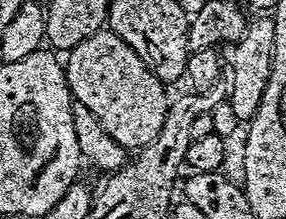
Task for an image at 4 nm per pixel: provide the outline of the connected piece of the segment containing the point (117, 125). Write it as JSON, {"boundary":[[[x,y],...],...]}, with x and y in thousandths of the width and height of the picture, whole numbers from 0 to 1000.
{"boundary":[[[318,247],[308,265],[252,260],[238,279],[252,283],[231,288],[227,301],[234,393],[248,406],[252,452],[273,479],[276,466],[290,479],[287,498],[322,525],[336,580],[357,594],[399,662],[434,689],[479,685],[476,694],[486,694],[503,676],[524,676],[549,639],[577,543],[570,498],[580,493],[584,466],[570,452],[573,397],[545,374],[542,342],[469,260],[430,247]]]}

